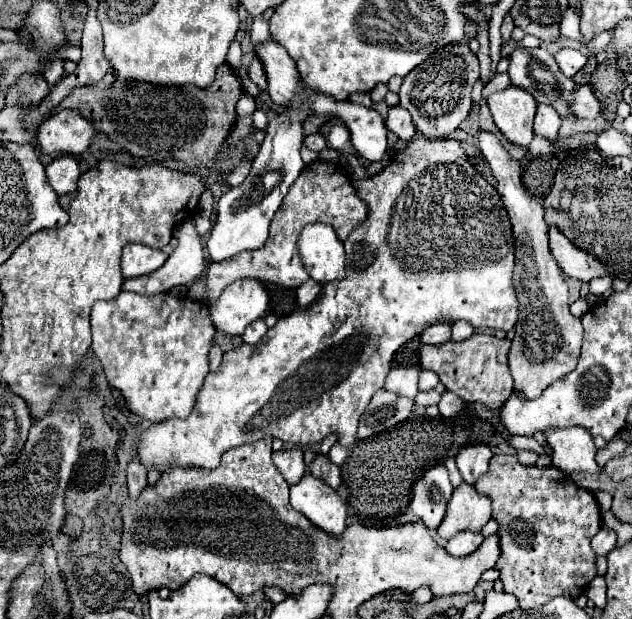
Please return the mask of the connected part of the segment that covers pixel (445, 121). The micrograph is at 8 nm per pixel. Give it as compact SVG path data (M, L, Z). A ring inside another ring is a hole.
M447 44L433 52L423 64L413 68L409 76L403 78L399 100L405 110L409 110L413 124L427 136L447 138L459 124L469 116L471 110L471 88L479 80L479 60L469 50L469 44Z

